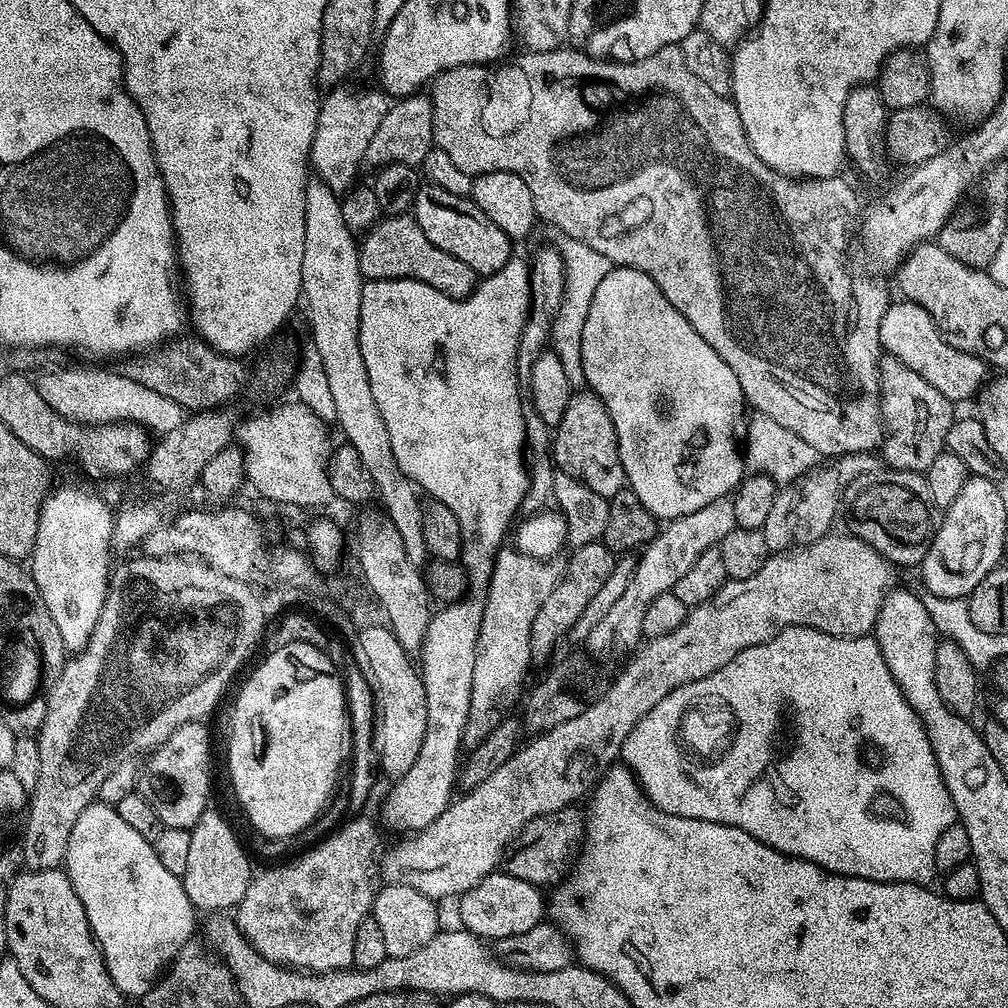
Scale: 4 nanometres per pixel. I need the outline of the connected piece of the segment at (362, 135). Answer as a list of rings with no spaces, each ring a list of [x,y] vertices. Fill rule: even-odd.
[[[337,86],[323,93],[320,113],[312,139],[311,169],[330,190],[343,194],[353,187],[352,179],[364,164],[366,148],[378,131],[382,118],[386,118],[390,107],[387,92],[355,92],[349,86]]]

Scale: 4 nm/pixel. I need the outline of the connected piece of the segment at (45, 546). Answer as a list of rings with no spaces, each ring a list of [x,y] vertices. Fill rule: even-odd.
[[[64,484],[53,487],[40,507],[38,534],[30,557],[30,575],[40,591],[40,601],[50,610],[54,626],[62,633],[62,642],[69,653],[83,652],[90,642],[90,634],[102,614],[104,600],[108,596],[110,564],[108,551],[113,551],[114,508],[111,508],[92,488],[83,488],[80,484]]]

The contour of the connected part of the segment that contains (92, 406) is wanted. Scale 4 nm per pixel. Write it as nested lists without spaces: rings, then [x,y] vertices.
[[[60,368],[35,381],[38,394],[46,406],[76,424],[138,424],[149,433],[163,434],[174,430],[182,421],[182,410],[158,390],[146,390],[124,376],[123,371],[99,372],[96,368]]]

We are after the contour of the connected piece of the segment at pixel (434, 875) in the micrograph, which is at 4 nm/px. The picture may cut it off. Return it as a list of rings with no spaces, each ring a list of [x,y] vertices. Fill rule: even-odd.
[[[851,534],[836,535],[823,536],[818,542],[805,548],[795,548],[793,552],[769,555],[762,570],[750,578],[728,579],[722,590],[714,594],[714,598],[689,611],[686,622],[682,622],[678,630],[670,630],[670,634],[662,634],[662,638],[648,640],[635,653],[637,656],[617,674],[616,681],[613,684],[611,681],[602,695],[586,710],[582,710],[582,714],[578,714],[578,718],[570,718],[570,722],[562,722],[562,726],[554,726],[554,730],[549,732],[533,735],[532,741],[517,747],[514,755],[502,762],[502,766],[498,766],[490,778],[482,781],[477,788],[467,789],[461,800],[460,797],[453,799],[446,811],[430,822],[430,826],[397,839],[400,841],[385,856],[383,853],[378,864],[379,875],[381,872],[385,876],[383,879],[390,884],[414,886],[414,890],[437,902],[443,902],[447,896],[459,898],[478,886],[482,878],[497,871],[499,864],[496,863],[499,860],[501,863],[506,849],[530,821],[575,805],[576,799],[593,787],[598,773],[615,761],[612,759],[620,756],[620,747],[637,722],[647,712],[654,710],[654,706],[658,706],[658,702],[662,702],[662,698],[669,696],[675,688],[695,680],[705,680],[710,674],[722,670],[722,666],[726,666],[726,662],[730,662],[742,650],[774,638],[783,628],[813,628],[831,636],[869,635],[876,627],[884,599],[893,591],[894,568],[858,537]]]

